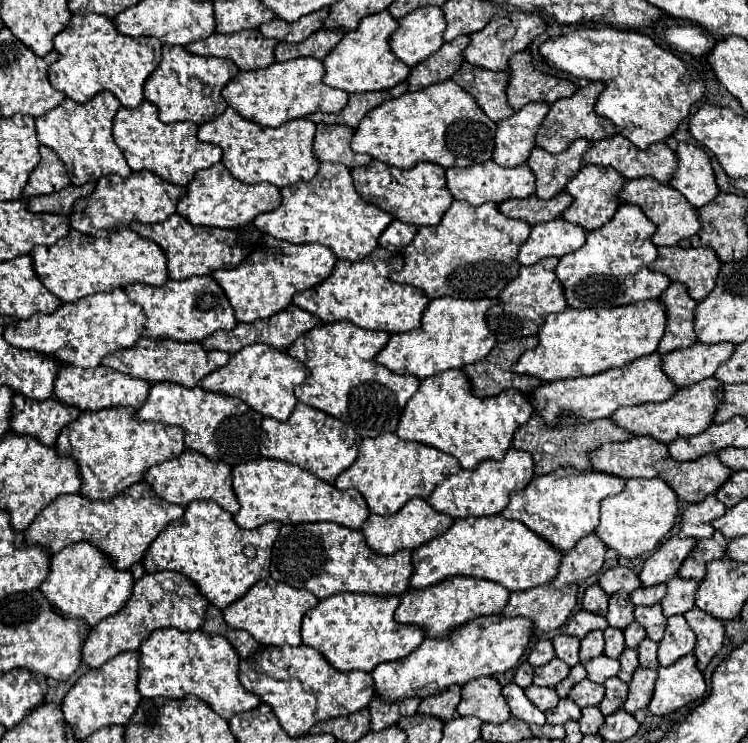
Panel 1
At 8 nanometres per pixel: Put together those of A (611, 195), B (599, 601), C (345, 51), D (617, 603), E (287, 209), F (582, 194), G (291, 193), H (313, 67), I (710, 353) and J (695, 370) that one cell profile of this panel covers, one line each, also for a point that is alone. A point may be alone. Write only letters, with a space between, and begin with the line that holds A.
A F
B
C
D
E G
H
I J

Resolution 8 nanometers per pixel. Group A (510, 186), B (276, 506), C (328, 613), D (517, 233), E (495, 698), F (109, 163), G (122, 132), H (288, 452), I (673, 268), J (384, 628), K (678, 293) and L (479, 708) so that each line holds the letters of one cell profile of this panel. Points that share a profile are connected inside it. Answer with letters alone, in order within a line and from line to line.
A
B
C J
D
E L
F
G
H
I
K

